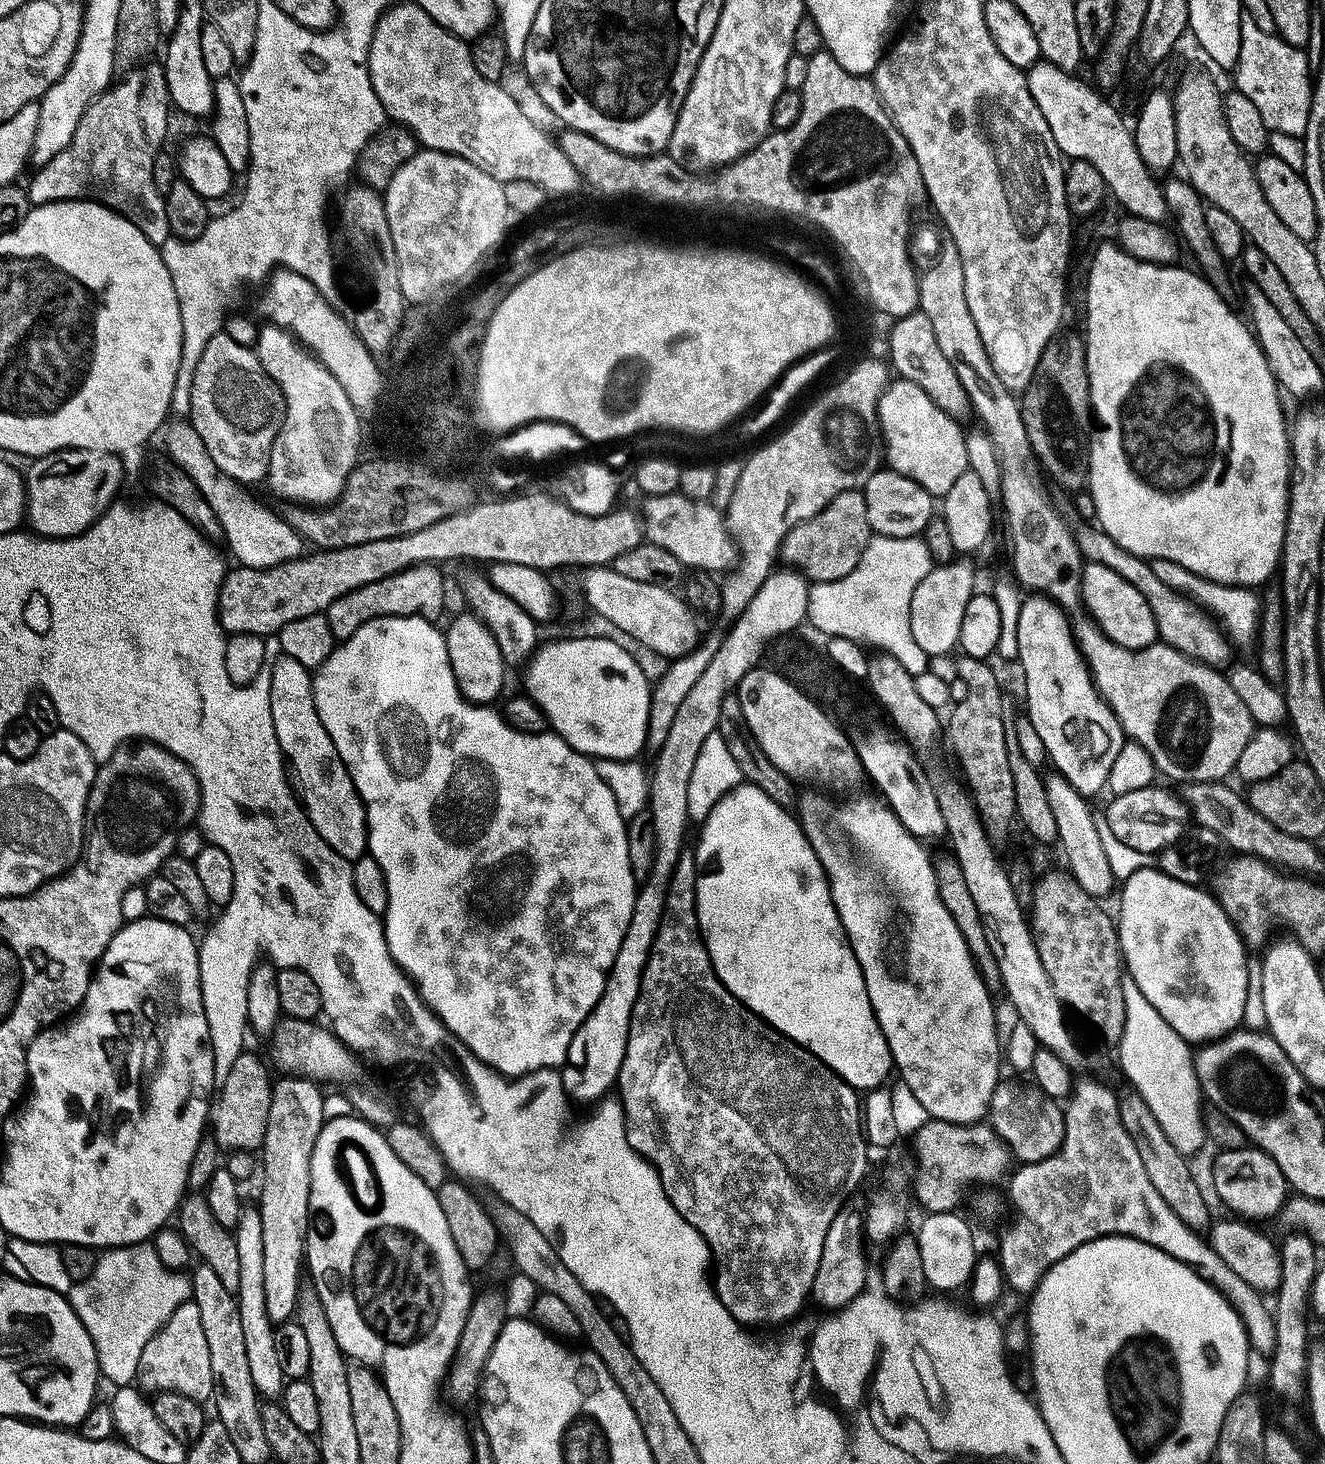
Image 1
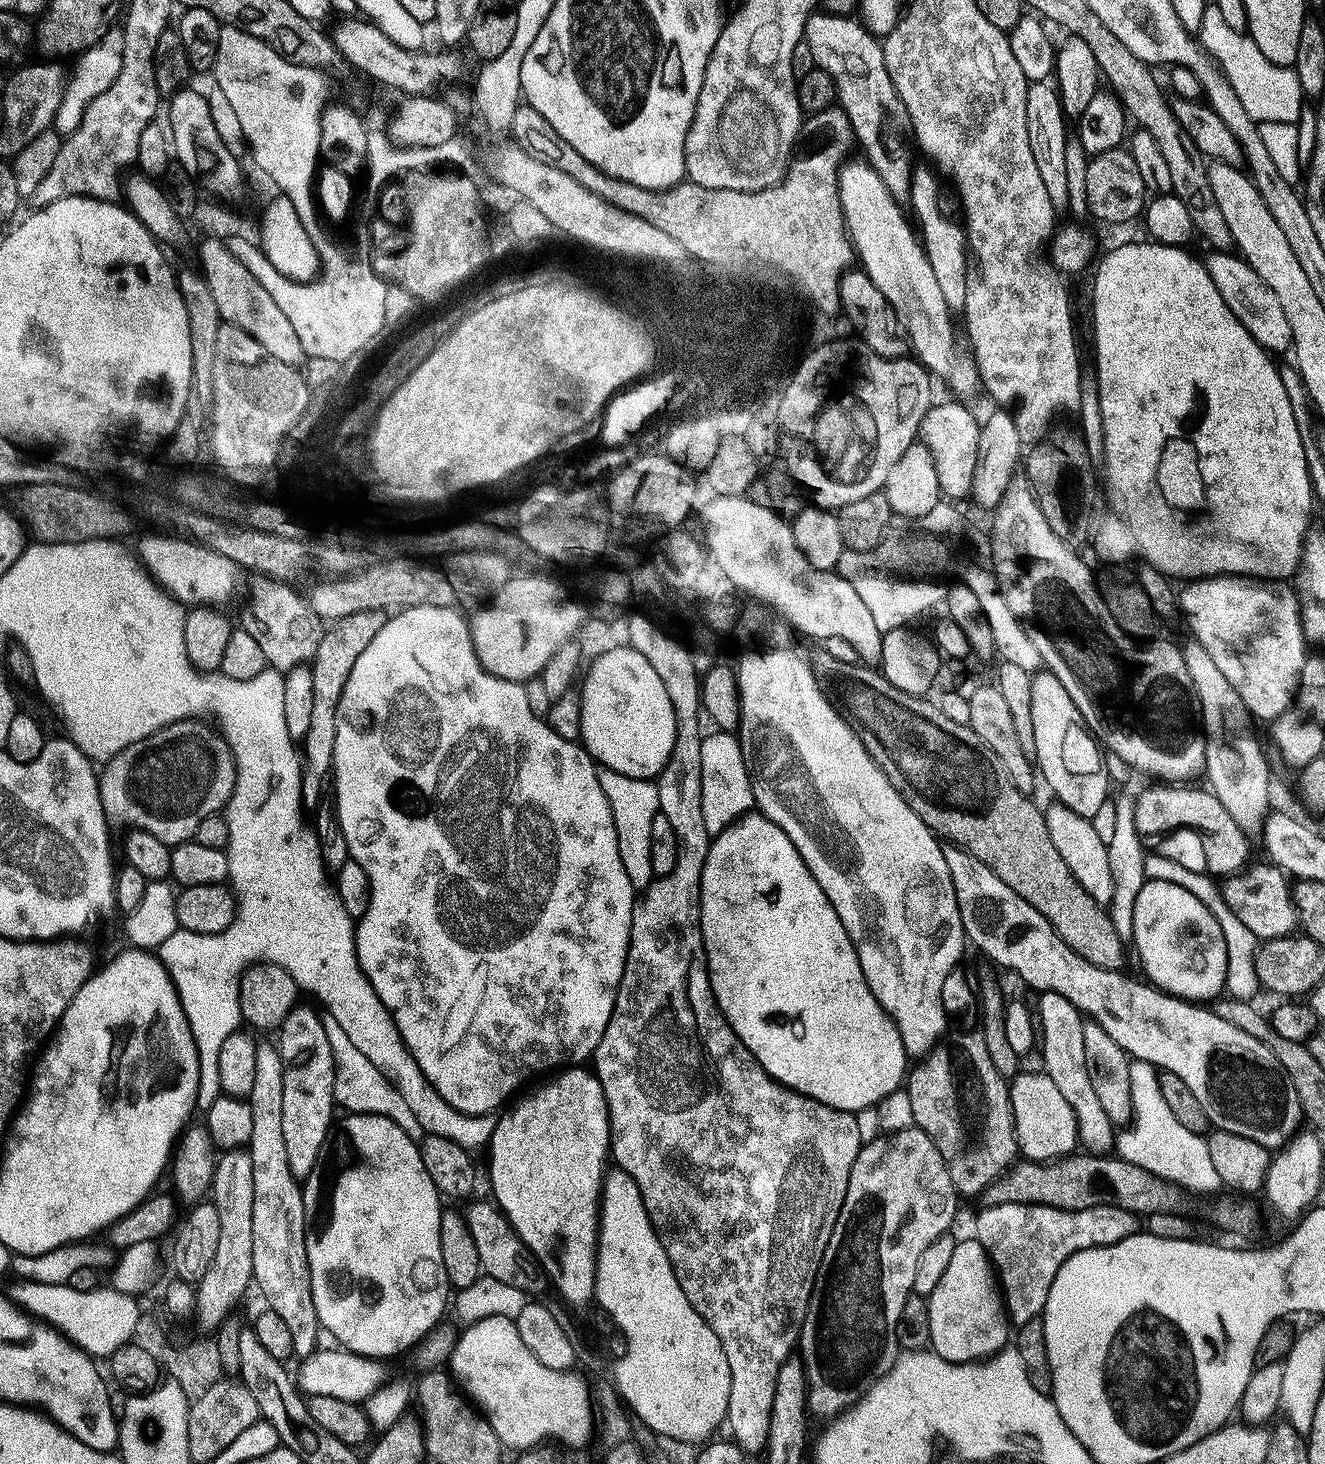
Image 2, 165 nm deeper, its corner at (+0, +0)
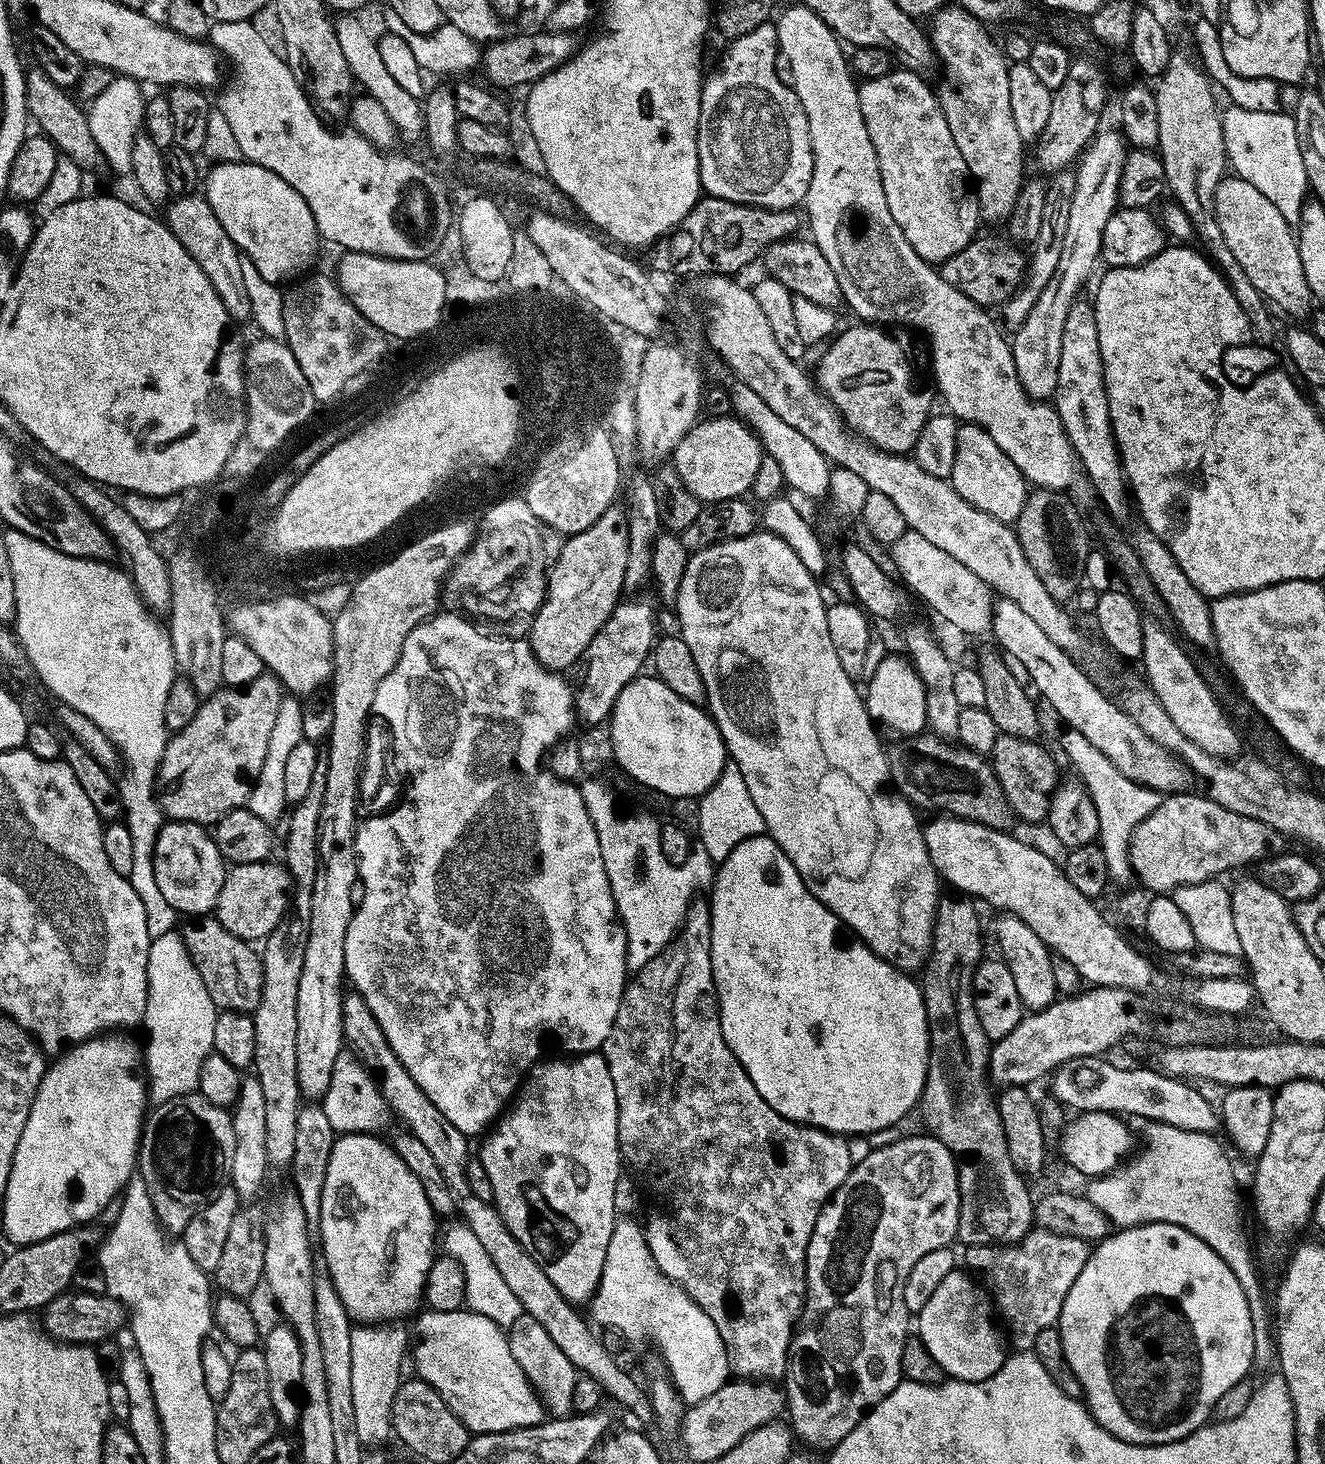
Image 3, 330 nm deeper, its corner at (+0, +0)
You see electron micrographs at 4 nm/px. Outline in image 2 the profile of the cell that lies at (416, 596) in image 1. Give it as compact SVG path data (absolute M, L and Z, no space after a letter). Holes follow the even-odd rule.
M383 611L364 612L346 617L333 623L322 638L315 660L310 664L314 674L314 715L310 721L310 734L302 741L302 771L304 774L304 806L308 810L321 807L320 795L324 792L324 779L334 772L334 742L338 738L338 702L342 702L342 694L346 690L346 682L350 682L350 674L354 674L354 666L358 666L358 658L366 654L370 642L378 638L378 634L388 624L389 617Z

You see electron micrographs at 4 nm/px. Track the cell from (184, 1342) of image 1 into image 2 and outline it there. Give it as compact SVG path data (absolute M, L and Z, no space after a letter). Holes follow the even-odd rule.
M251 1151L223 1153L217 1159L216 1173L210 1193L220 1215L222 1235L218 1241L218 1251L214 1266L206 1273L206 1278L198 1282L196 1310L198 1321L204 1328L219 1329L220 1325L233 1315L236 1302L253 1287L254 1274L254 1158Z

